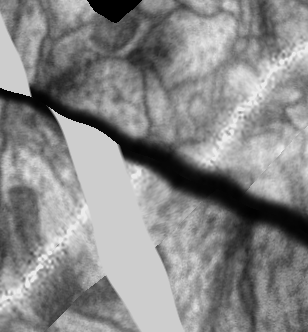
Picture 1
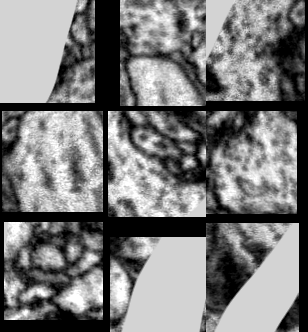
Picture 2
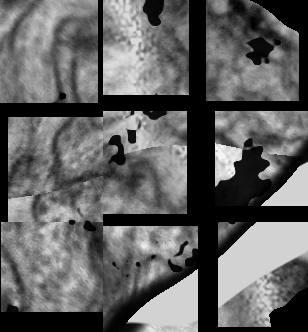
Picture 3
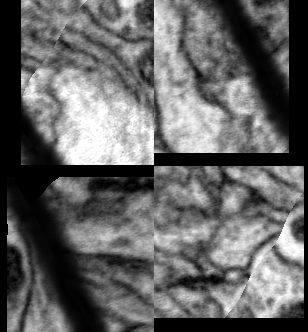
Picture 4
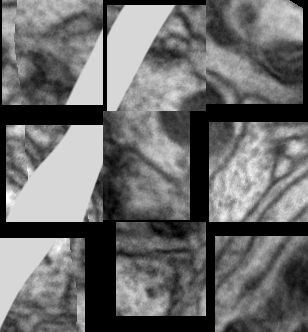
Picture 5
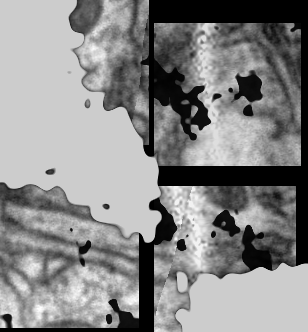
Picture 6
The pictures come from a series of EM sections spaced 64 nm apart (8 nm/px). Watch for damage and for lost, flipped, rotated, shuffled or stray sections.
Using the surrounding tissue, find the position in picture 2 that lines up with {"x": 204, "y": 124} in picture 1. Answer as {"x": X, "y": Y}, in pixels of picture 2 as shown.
{"x": 18, "y": 294}

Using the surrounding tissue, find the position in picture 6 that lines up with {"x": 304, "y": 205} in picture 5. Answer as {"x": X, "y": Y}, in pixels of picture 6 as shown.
{"x": 75, "y": 218}

